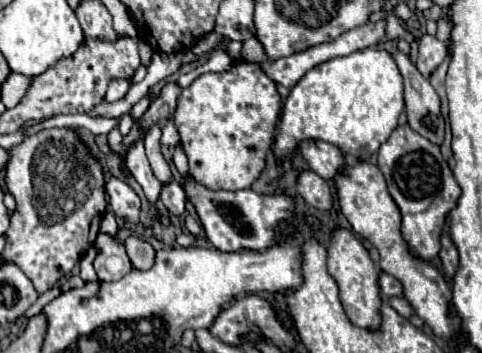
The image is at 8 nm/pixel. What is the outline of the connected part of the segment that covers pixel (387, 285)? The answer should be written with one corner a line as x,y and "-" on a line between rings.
380,273
378,283
382,285
382,295
384,295
386,299
404,297
404,289
402,289
400,281
396,281
396,277
392,277
392,275
388,275
388,273

